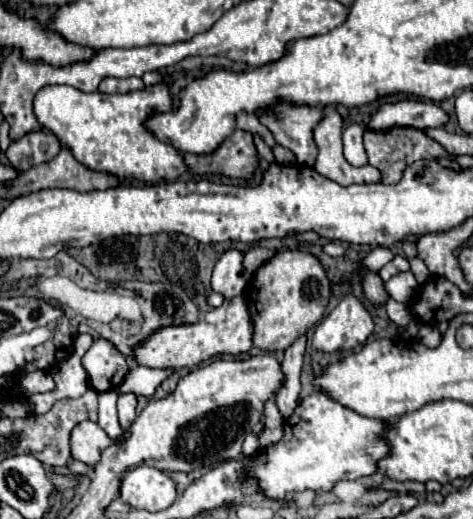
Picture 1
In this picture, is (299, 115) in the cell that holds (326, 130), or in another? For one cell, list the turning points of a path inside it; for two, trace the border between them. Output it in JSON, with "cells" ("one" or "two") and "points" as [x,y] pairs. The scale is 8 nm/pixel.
{"cells":"two","points":[[314,167],[318,155],[318,147],[314,140],[313,131],[324,119],[323,109]]}

